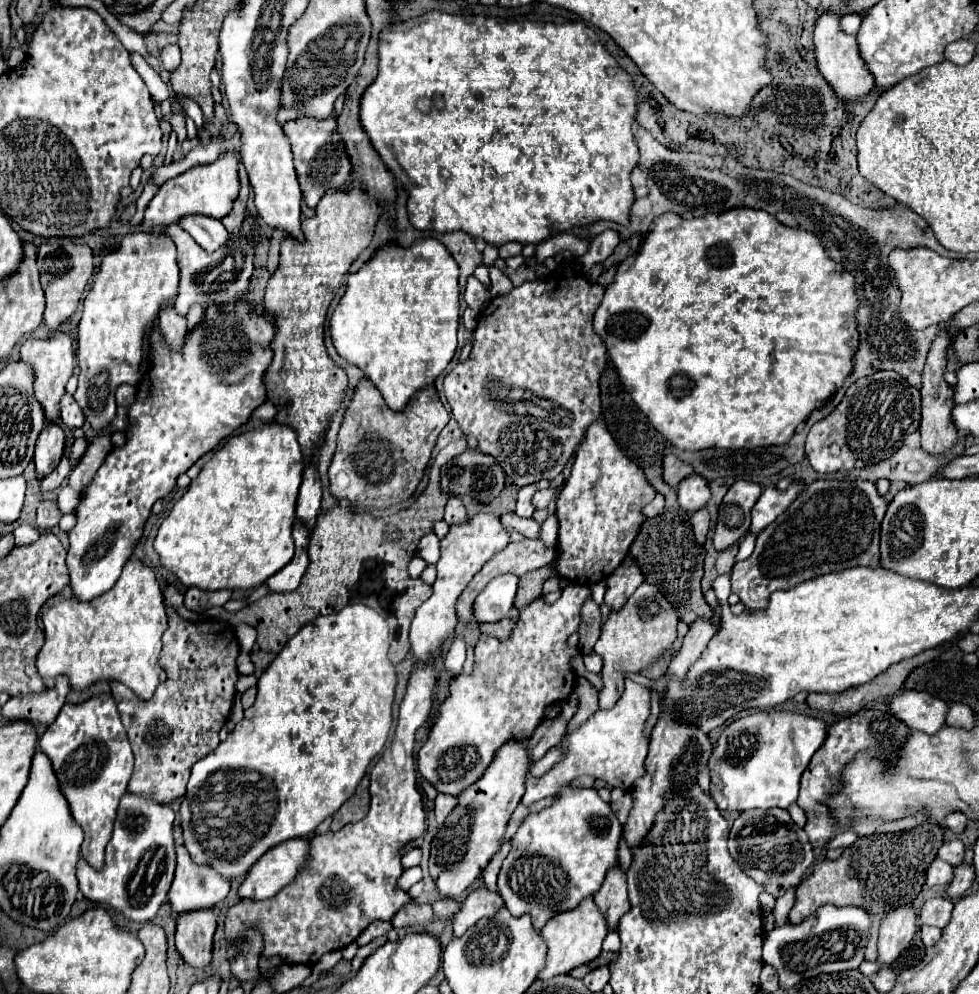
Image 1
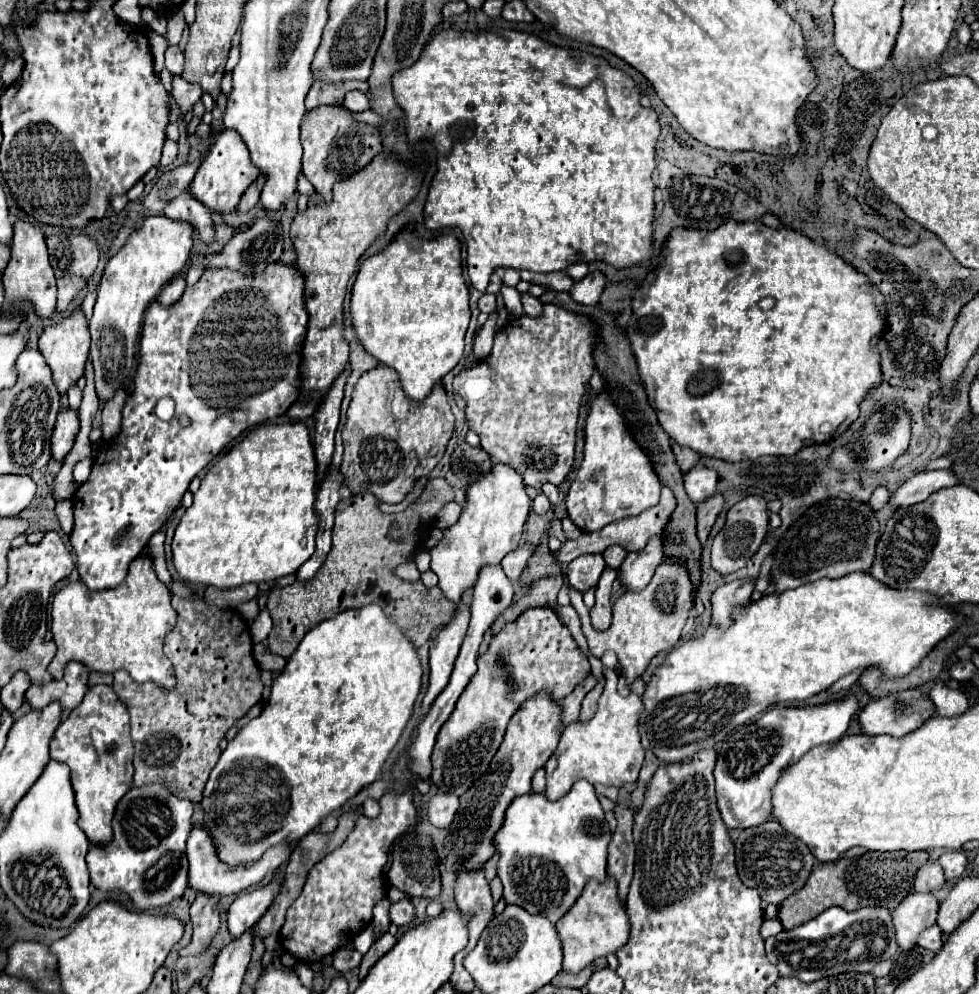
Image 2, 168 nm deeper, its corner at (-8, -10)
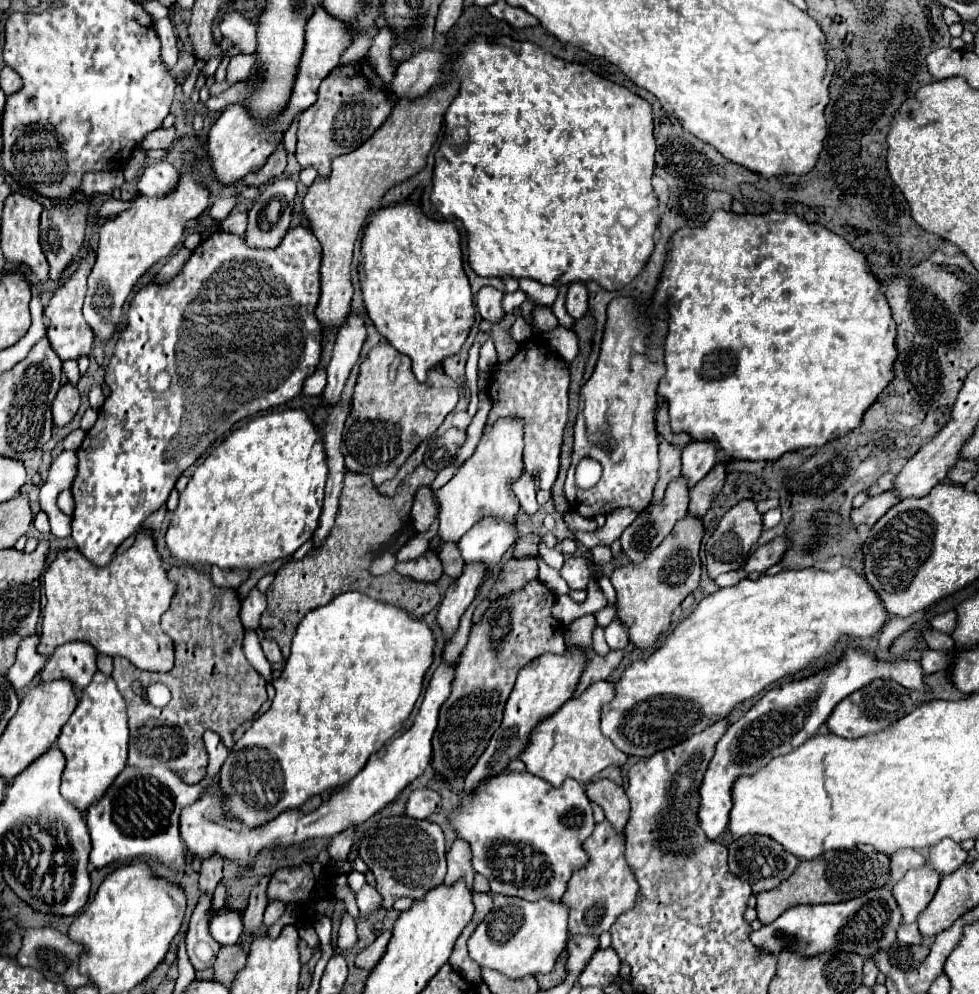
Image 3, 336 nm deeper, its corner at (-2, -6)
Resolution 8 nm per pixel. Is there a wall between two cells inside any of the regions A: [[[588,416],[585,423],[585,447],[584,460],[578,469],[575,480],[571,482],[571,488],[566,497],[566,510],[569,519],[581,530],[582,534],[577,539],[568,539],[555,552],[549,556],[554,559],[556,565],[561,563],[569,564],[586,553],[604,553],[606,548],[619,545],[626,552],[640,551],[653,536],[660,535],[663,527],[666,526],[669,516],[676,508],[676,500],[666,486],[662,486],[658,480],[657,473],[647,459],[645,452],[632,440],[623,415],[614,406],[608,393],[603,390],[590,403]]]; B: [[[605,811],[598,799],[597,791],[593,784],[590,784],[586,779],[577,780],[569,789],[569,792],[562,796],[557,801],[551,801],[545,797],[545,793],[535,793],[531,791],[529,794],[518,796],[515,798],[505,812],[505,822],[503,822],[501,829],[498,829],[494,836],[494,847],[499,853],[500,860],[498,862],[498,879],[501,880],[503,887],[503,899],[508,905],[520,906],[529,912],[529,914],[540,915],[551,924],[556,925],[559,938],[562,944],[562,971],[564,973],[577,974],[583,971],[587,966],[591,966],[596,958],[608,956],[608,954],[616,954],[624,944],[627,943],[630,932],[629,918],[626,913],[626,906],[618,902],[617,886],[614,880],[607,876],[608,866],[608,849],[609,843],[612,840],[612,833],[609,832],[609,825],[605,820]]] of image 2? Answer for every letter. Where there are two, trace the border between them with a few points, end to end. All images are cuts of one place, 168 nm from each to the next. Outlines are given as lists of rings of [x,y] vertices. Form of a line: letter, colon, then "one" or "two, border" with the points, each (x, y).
A: two, border (662, 486), (655, 505), (644, 509), (635, 516), (607, 523), (597, 531), (582, 533)
B: two, border (607, 876), (601, 882), (591, 879), (584, 886), (572, 906), (556, 924)

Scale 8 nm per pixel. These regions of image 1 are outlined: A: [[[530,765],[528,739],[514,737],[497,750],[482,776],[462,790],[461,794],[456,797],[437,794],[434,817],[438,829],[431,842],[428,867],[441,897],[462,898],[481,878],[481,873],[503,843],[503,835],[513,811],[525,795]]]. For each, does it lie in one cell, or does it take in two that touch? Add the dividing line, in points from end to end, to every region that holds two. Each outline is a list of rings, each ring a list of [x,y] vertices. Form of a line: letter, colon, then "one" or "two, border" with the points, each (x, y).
A: two, border (456, 796), (456, 802), (452, 809), (438, 825)

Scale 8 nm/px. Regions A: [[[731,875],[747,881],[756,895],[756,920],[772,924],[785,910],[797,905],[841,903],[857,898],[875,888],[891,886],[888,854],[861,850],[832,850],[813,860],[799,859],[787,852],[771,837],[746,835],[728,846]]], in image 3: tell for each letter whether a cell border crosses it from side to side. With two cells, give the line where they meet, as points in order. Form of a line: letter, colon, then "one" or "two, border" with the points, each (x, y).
A: two, border (800, 859), (790, 875), (776, 887), (760, 891), (756, 895)

